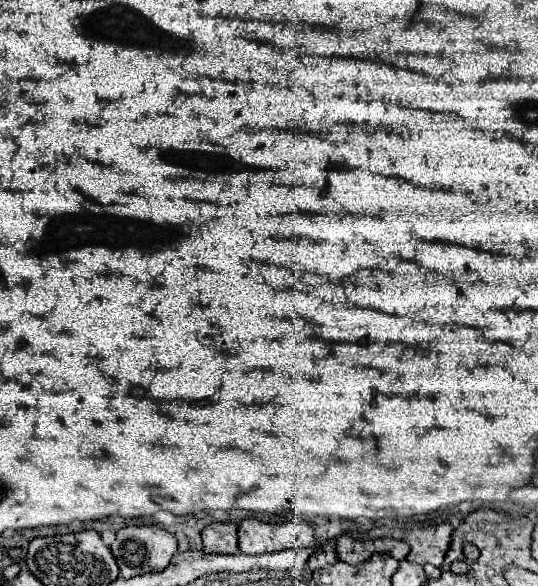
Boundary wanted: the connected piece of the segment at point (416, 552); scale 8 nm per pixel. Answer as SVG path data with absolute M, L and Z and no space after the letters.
M439 525L439 527L419 527L411 529L405 535L405 541L411 545L409 551L409 563L419 563L419 565L435 565L441 567L443 557L449 549L453 529L449 525Z

